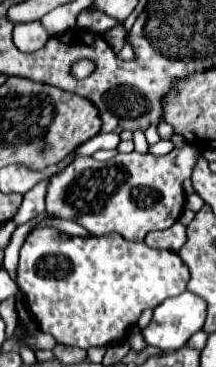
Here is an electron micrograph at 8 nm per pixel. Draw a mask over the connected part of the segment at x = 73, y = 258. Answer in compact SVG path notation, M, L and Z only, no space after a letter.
M38 227L26 237L16 269L16 283L26 295L28 307L32 307L32 315L40 329L54 335L62 345L82 349L122 339L126 329L138 321L144 309L154 309L164 299L182 295L188 279L190 271L174 251L152 249L146 243L130 243L118 233L102 237L72 237L58 233L54 227Z

